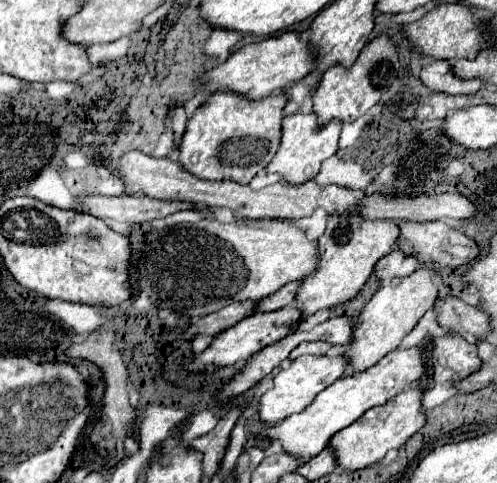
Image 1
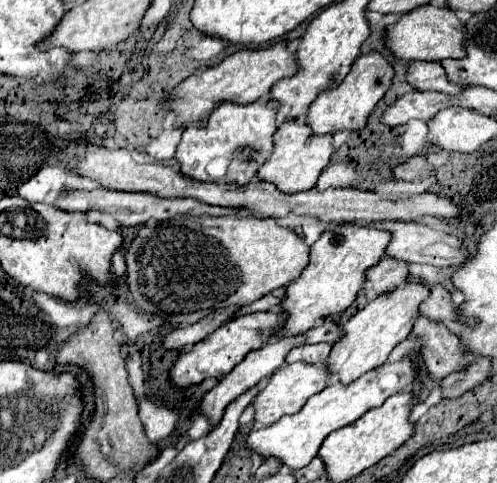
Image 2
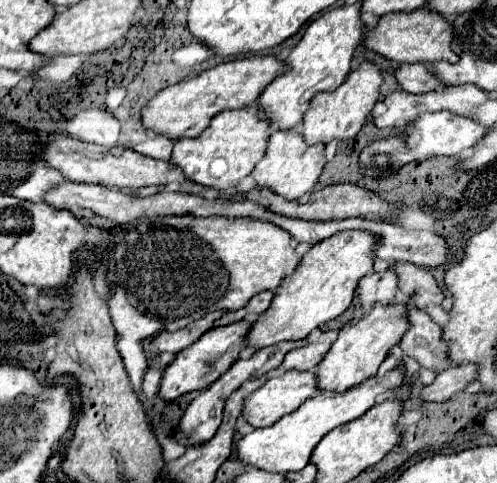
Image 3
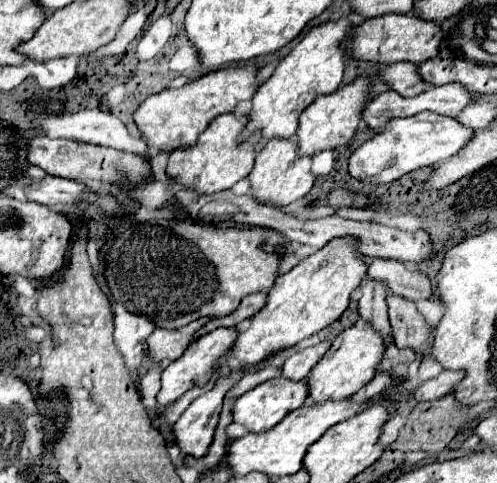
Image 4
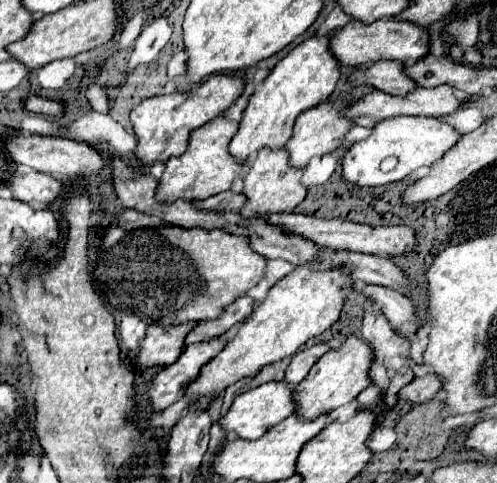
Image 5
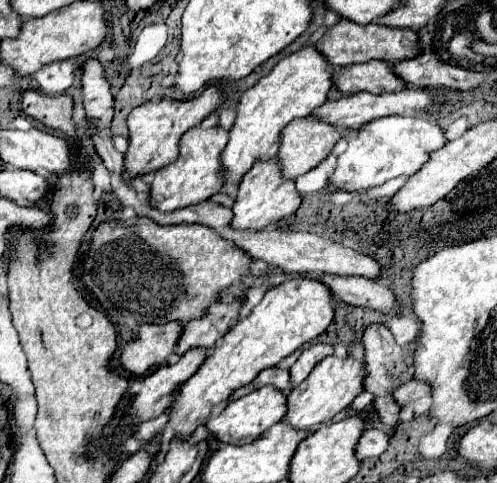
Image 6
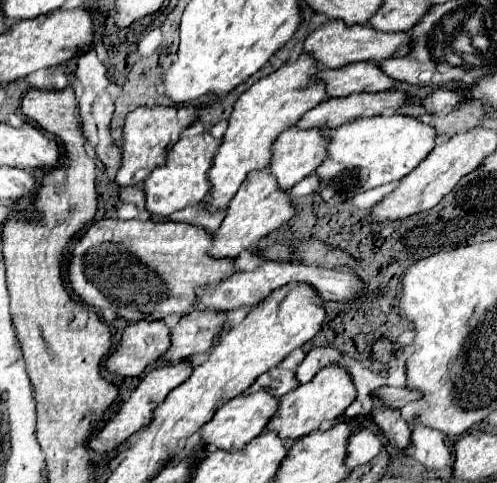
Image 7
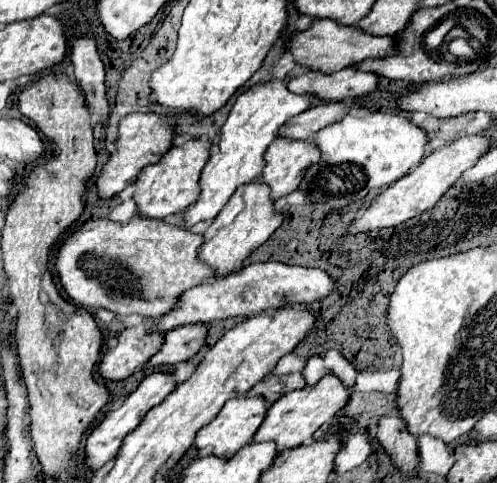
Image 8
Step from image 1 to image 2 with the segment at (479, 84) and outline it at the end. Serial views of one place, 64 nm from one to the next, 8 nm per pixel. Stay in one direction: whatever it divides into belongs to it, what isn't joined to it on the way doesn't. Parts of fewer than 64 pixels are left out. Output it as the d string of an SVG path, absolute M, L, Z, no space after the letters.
M416 62L414 66L410 66L406 80L418 90L436 90L450 96L456 96L456 92L462 92L464 88L448 80L440 62Z

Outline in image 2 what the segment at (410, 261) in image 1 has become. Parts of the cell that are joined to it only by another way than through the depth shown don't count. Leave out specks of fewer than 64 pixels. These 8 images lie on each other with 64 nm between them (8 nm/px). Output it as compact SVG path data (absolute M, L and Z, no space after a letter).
M384 256L376 266L368 270L366 280L372 286L372 296L378 296L386 290L392 290L396 286L402 286L410 276L410 264L404 264L402 260L392 260L390 256Z

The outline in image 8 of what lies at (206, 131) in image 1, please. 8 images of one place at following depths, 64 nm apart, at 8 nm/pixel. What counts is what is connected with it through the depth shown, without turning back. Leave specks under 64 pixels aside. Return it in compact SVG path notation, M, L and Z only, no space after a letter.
M190 138L184 144L172 146L158 164L146 166L138 176L136 192L132 196L138 206L138 212L148 218L166 218L170 214L184 212L184 208L192 206L196 202L196 196L200 196L200 172L208 162L210 152L210 140Z

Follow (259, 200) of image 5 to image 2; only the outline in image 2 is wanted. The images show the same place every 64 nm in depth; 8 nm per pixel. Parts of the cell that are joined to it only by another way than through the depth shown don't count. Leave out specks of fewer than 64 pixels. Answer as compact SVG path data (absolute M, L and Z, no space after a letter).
M300 118L286 120L278 126L278 132L274 134L274 154L270 160L258 170L260 180L274 182L282 192L302 192L316 184L320 172L330 162L330 156L334 152L332 148L332 136L312 136L312 128L308 128L306 122Z

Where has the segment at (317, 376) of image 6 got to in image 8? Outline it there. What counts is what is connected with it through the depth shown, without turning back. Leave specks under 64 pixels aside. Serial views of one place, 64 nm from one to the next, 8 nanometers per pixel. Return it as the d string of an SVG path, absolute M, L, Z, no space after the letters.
M324 376L324 380L320 380L320 384L288 392L270 406L266 420L262 422L262 426L258 428L258 432L254 436L254 442L274 440L280 452L284 448L296 448L304 442L310 442L312 434L324 422L332 420L344 408L344 404L348 400L350 400L350 388L344 388L344 384L340 384L338 376Z

